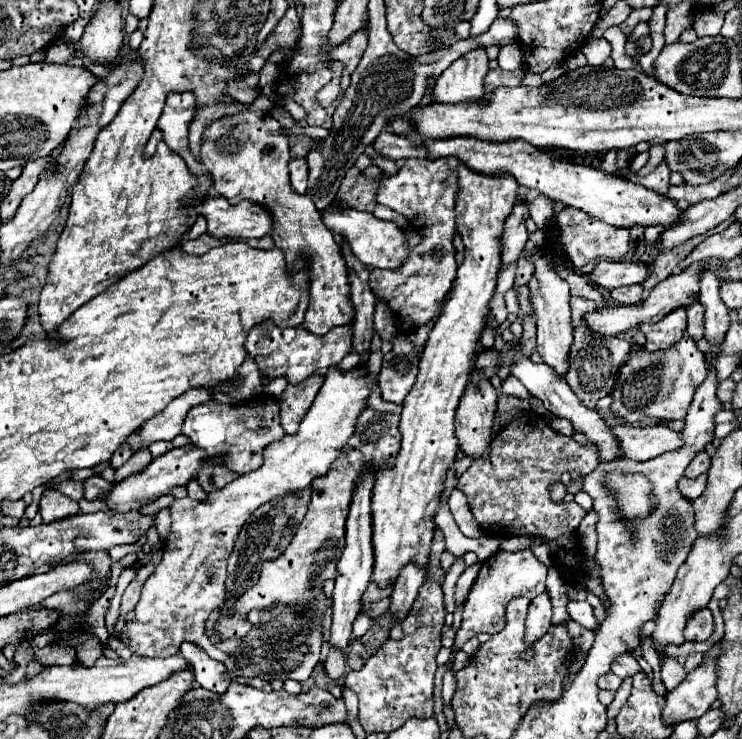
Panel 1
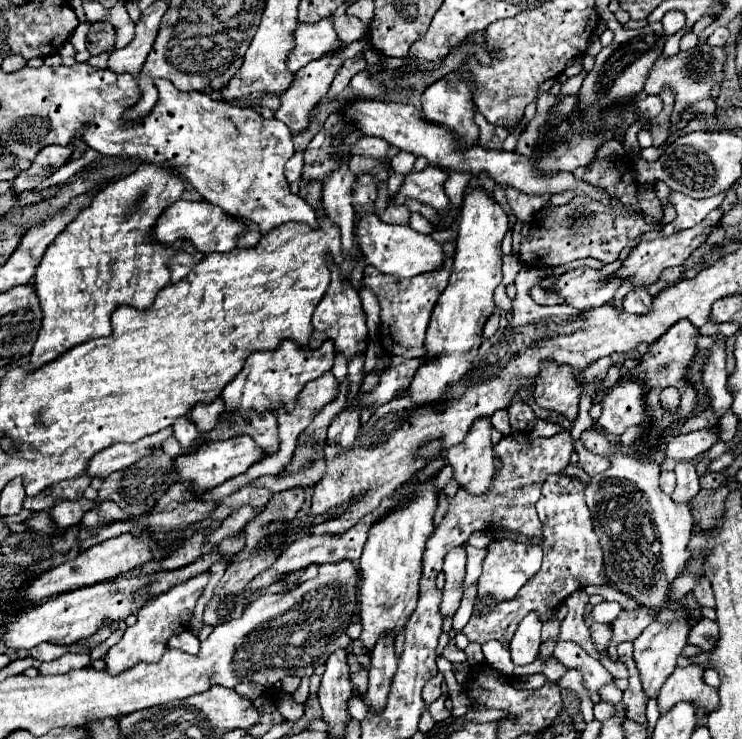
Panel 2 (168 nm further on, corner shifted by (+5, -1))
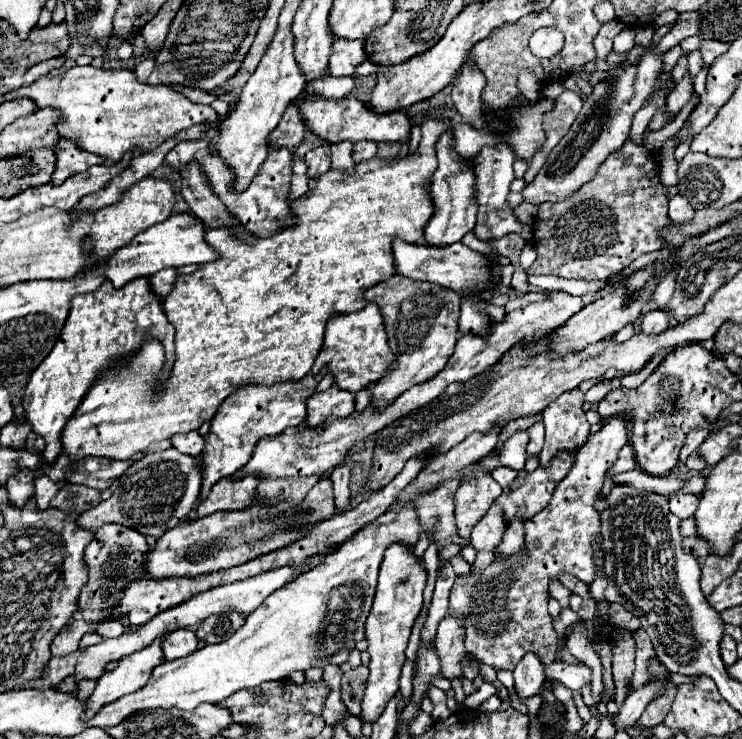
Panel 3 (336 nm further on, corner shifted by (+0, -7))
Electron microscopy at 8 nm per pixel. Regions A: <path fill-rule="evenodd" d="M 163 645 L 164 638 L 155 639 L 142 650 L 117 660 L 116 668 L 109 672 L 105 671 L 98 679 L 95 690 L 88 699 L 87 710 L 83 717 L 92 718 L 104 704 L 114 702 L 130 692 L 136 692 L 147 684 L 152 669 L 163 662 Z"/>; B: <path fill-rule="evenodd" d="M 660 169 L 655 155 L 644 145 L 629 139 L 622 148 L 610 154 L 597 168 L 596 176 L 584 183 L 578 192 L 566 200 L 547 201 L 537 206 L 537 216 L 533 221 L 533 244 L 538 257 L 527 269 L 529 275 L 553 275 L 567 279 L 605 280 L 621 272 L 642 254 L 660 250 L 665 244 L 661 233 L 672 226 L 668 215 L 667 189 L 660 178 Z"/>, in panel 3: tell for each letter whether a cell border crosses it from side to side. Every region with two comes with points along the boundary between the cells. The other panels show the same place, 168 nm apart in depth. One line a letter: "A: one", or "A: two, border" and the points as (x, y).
A: one
B: one

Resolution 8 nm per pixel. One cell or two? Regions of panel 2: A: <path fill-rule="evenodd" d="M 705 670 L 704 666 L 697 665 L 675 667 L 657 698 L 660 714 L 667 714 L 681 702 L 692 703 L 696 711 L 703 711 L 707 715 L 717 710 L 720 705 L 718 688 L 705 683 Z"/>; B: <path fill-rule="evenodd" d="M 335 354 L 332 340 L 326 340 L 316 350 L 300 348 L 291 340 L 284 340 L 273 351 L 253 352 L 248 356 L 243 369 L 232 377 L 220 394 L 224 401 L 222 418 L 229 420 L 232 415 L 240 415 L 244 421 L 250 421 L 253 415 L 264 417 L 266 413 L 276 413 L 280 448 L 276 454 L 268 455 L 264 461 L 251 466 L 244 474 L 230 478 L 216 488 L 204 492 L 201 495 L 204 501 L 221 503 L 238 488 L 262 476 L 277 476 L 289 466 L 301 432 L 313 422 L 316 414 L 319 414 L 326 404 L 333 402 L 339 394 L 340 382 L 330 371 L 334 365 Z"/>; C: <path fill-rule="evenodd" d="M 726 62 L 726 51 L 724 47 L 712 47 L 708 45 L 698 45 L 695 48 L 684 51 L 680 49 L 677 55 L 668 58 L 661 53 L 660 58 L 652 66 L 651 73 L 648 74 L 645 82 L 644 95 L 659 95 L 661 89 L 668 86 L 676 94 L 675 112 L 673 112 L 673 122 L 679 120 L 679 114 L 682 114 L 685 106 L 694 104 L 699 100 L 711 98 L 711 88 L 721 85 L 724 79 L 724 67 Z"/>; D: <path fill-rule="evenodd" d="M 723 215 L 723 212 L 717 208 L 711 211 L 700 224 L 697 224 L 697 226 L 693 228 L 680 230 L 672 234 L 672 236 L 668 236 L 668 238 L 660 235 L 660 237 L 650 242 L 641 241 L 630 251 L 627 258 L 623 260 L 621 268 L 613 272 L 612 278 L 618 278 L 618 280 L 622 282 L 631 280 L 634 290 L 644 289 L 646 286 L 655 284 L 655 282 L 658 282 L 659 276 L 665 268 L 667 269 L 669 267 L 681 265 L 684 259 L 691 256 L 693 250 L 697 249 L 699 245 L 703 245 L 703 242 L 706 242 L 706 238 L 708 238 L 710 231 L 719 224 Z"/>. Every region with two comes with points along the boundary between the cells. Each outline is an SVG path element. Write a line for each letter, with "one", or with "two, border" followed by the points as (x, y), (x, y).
A: one
B: two, border (329, 371), (325, 371), (310, 380), (300, 390), (290, 411), (279, 408), (275, 412)
C: one
D: one

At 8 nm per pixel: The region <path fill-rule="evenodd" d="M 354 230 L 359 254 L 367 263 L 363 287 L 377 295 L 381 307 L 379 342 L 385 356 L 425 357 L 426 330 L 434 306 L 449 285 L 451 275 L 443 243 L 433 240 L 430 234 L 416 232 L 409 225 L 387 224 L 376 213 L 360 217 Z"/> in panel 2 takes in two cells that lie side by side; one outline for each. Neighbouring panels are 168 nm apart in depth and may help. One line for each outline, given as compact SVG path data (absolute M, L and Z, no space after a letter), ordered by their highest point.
M376 213L360 217L354 230L359 254L382 275L413 278L427 272L435 272L448 264L443 243L433 240L430 234L416 232L409 225L387 224L380 220Z
M366 265L363 272L363 287L377 295L381 307L380 345L387 358L402 357L408 359L426 356L425 337L429 321L439 297L449 285L450 266L441 267L435 272L427 272L413 278L398 278L382 275L375 267Z

